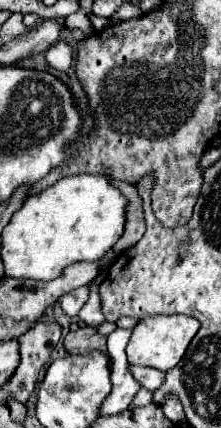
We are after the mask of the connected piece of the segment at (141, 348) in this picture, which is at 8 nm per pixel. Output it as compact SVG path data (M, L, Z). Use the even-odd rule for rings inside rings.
M156 316L156 318L146 318L140 324L136 324L126 354L128 354L128 362L132 366L150 366L162 372L172 370L184 356L190 340L194 338L194 334L198 332L200 324L198 320L190 318L190 316Z

